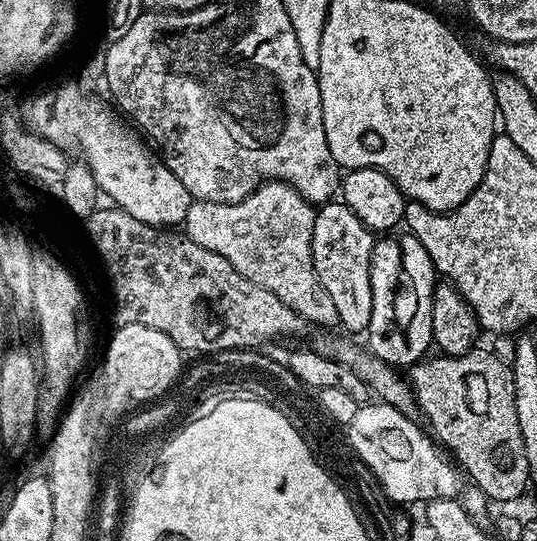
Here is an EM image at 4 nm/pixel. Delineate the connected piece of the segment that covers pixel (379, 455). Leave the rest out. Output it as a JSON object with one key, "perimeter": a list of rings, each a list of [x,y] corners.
{"perimeter":[[[382,403],[360,404],[353,423],[345,427],[347,443],[379,481],[384,498],[399,507],[410,507],[428,501],[449,501],[458,498],[460,470],[456,462],[424,430],[418,420]]]}

